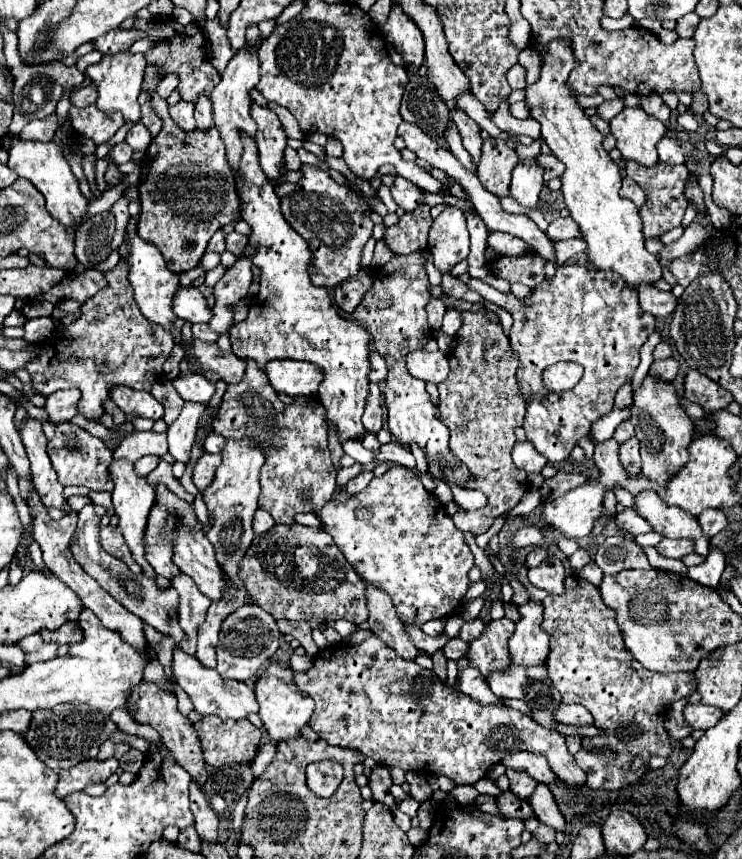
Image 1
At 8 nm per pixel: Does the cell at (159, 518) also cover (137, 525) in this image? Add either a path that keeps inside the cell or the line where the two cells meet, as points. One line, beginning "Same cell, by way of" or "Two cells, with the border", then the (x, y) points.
Two cells, with the border (156, 506), (151, 509), (150, 519), (148, 520), (146, 558), (150, 566), (153, 566), (157, 575), (162, 575), (170, 580)

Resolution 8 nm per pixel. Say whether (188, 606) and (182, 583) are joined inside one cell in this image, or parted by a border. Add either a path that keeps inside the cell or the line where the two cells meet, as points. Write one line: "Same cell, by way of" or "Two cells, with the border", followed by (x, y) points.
Same cell, by way of (185, 595)

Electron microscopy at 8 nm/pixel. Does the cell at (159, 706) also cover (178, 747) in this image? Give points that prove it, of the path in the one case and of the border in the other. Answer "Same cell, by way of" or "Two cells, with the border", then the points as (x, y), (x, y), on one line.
Same cell, by way of (177, 739)

